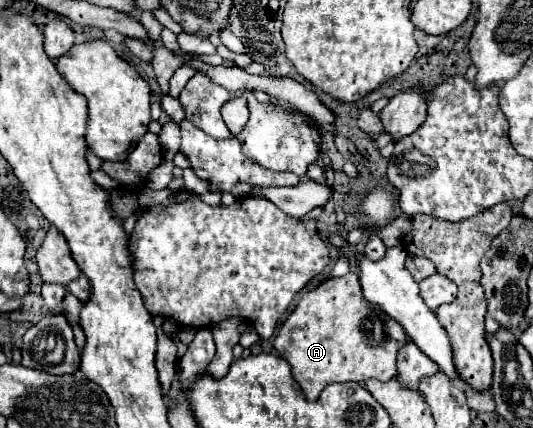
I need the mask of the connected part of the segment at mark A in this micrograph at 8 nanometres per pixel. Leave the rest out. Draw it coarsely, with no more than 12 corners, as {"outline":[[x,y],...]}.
{"outline":[[358,274],[300,298],[274,348],[308,400],[396,376],[400,324]]}

